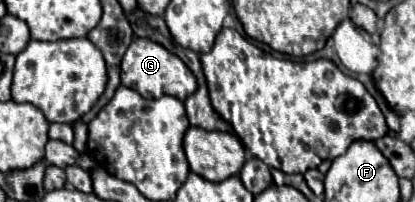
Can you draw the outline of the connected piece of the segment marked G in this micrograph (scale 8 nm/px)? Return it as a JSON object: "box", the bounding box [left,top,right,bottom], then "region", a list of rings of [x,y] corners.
{"box":[121,38,197,102],"region":[[[137,38],[127,48],[121,62],[121,84],[139,92],[143,98],[151,100],[161,98],[163,94],[171,94],[181,102],[185,102],[187,96],[197,90],[197,80],[191,74],[191,70],[173,52],[147,38]]]}

